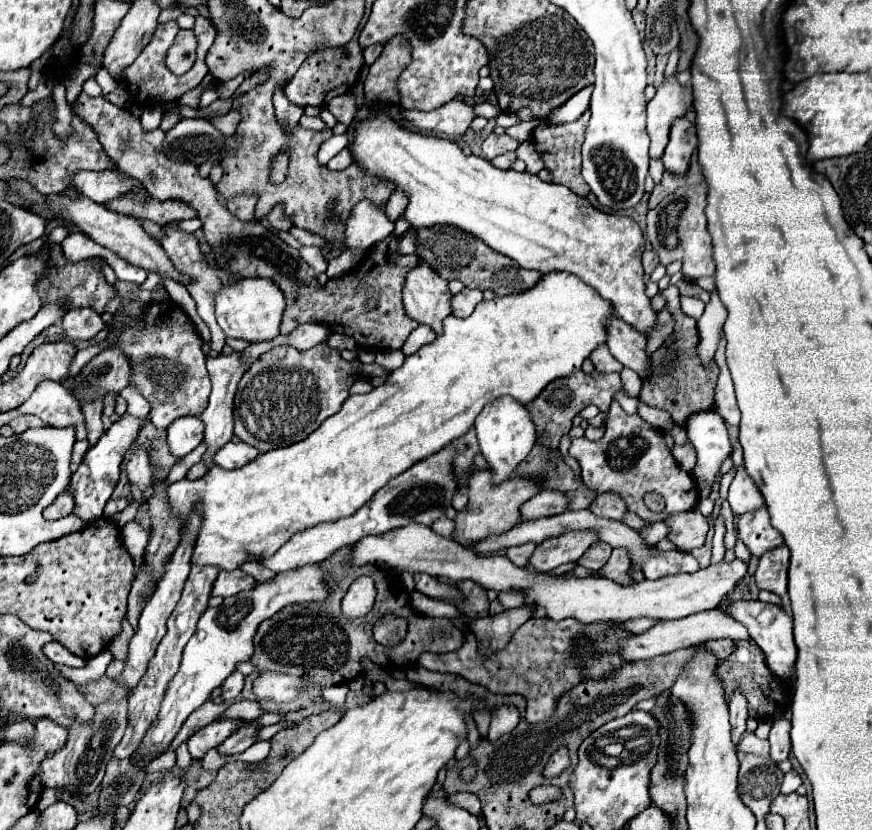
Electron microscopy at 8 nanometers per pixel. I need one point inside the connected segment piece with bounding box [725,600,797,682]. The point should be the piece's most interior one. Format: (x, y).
(771, 626)

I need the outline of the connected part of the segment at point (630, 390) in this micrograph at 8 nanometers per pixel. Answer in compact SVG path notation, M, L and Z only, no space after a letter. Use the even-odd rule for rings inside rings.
M623 368L620 372L622 380L622 391L630 397L639 397L640 378L636 372L628 368Z

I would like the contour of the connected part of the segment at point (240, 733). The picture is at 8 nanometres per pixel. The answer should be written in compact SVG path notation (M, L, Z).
M247 726L247 728L239 728L235 734L231 734L225 742L221 742L217 746L217 752L221 756L233 756L233 754L241 754L245 752L257 738L257 728Z

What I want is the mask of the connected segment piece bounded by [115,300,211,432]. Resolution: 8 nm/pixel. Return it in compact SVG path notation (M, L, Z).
M173 300L151 304L137 326L127 328L115 342L121 346L133 364L131 384L141 388L141 394L151 404L149 420L159 432L183 416L201 416L207 408L211 380L205 368L203 342L193 330L185 330L185 310Z

